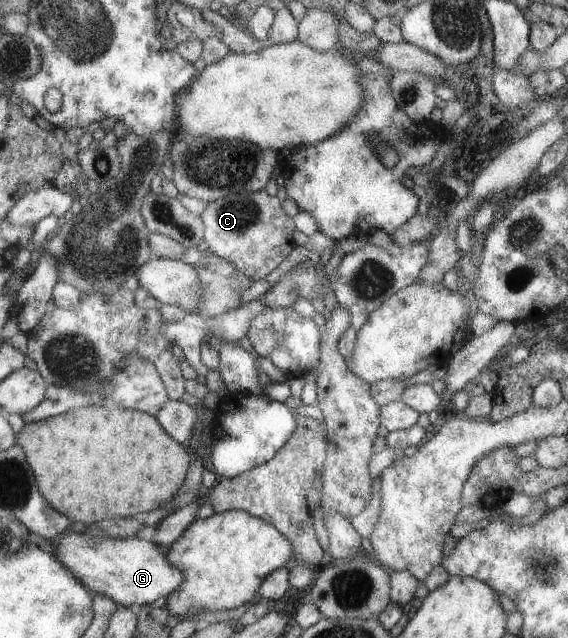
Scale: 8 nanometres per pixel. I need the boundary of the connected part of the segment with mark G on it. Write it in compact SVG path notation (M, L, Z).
M194 500L183 508L177 508L165 516L155 530L140 536L85 538L84 533L68 531L54 540L53 552L60 558L61 564L72 570L93 595L107 596L119 606L140 607L151 604L157 598L167 597L183 580L181 571L167 562L164 549L169 548L196 519L197 506Z

